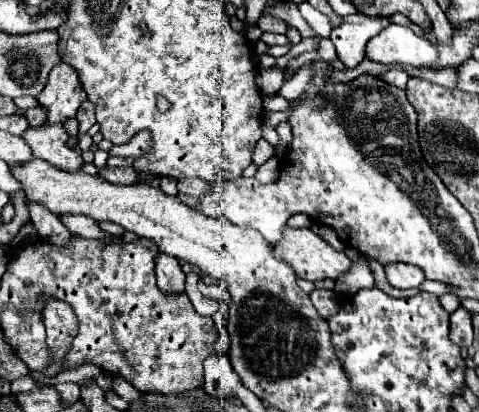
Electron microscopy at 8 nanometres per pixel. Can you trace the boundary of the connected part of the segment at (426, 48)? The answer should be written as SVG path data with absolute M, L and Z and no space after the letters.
M389 25L379 35L371 37L365 57L381 65L427 67L437 61L437 51L427 37L415 35L409 27Z

